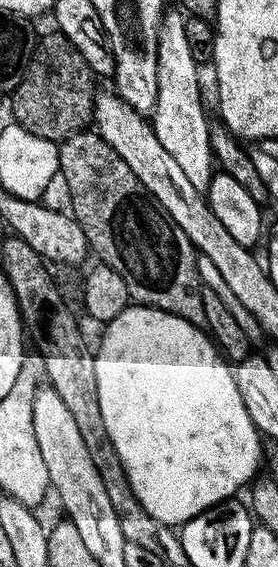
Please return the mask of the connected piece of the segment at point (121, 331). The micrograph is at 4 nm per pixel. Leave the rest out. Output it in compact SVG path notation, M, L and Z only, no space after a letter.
M130 306L126 310L122 310L122 314L118 314L118 318L114 318L103 329L104 337L100 340L100 348L95 349L96 353L96 373L98 374L98 406L102 406L102 419L106 422L106 434L110 434L110 442L114 446L114 450L118 450L118 458L122 462L122 466L126 470L126 478L130 482L130 486L134 490L134 494L138 498L138 502L142 506L142 510L146 510L146 514L150 514L150 518L158 518L158 522L167 524L169 526L183 526L188 520L194 519L196 515L202 514L208 508L212 508L217 504L223 503L225 500L233 499L237 495L236 491L245 484L251 485L257 479L258 473L262 468L262 435L260 431L254 426L254 422L250 422L250 414L246 414L246 406L242 402L242 394L238 394L238 386L236 385L236 373L233 365L222 355L219 348L216 347L211 335L201 325L191 324L182 318L178 318L169 312L163 312L157 308L149 308L147 306Z

